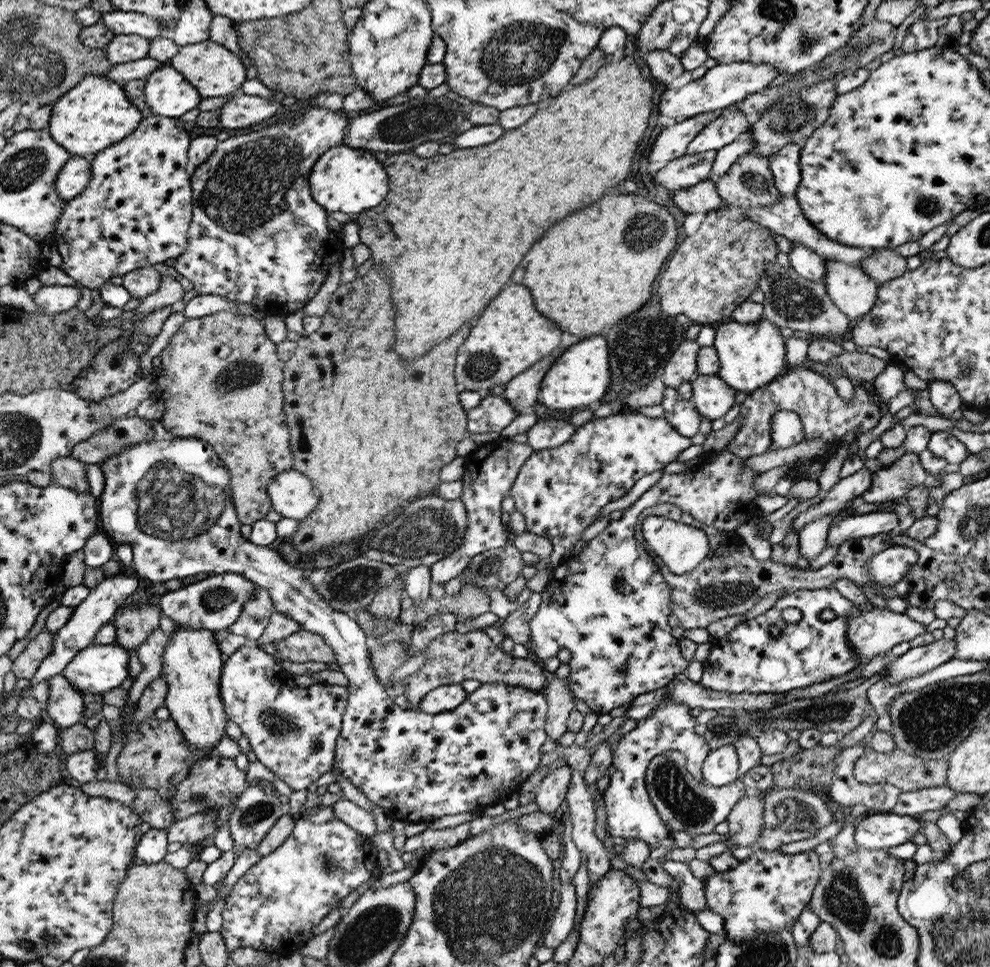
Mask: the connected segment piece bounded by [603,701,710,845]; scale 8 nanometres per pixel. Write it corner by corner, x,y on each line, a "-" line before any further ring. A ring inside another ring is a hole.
666,701
655,708
646,718
639,720
637,726
623,734
612,750
613,761
607,770
610,783
603,792
603,802
607,814
608,834
622,838
639,838
650,845
666,843
672,836
670,825
662,822
656,807
645,790
645,770
656,755
669,750
677,750
685,754
686,766
696,780
703,780
701,771
703,760
710,751
709,744
702,735
696,734
695,717
686,703

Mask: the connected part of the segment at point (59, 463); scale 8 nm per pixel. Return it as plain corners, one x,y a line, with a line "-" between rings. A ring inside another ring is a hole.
73,456
56,459
51,464
52,480
55,484
76,489
81,493
90,493
85,473
87,465

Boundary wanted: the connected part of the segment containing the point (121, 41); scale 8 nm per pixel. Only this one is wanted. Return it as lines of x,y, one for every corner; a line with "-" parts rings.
114,35
114,38
104,48
108,53
106,58
114,65
146,58
149,42
150,39
140,35

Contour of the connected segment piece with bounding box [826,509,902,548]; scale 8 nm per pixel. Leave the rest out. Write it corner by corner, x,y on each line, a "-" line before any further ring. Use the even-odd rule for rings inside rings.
879,509
859,515
852,514
830,528
826,536
826,548
842,546
846,540
853,538
874,537
891,531
896,532
900,524
902,523
895,511

